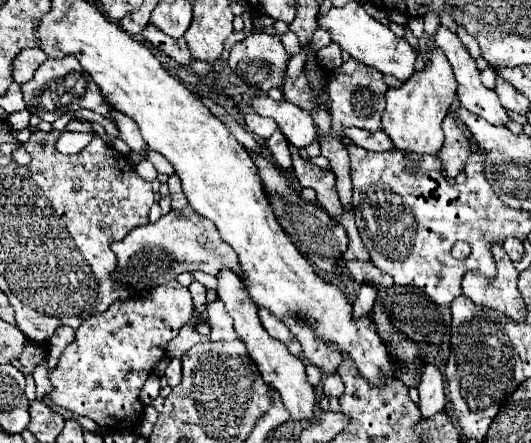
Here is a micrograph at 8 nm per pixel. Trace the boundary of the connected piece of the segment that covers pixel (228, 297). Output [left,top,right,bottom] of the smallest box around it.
[216,268,316,424]

